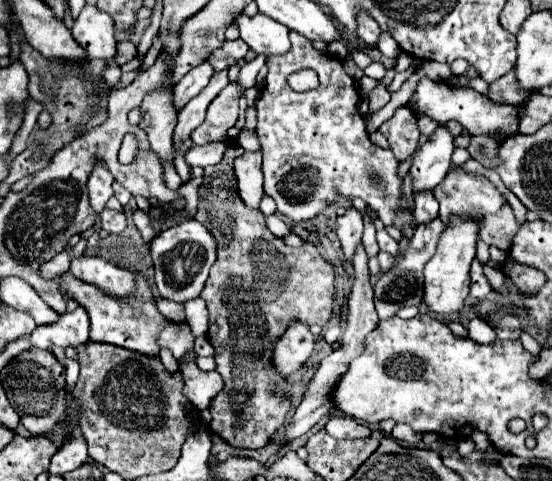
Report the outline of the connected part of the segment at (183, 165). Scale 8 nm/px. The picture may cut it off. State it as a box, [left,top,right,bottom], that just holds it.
[173,138,193,182]

